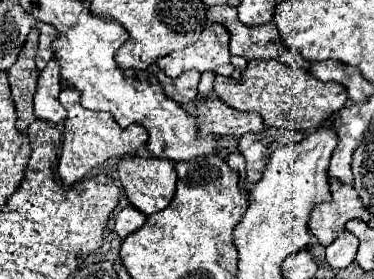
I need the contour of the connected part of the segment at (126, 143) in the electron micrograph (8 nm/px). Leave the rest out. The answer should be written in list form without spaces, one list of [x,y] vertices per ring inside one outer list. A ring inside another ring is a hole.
[[[66,88],[60,92],[60,104],[66,108],[68,118],[64,122],[64,142],[62,154],[58,160],[58,174],[66,186],[82,180],[94,166],[102,164],[108,158],[134,154],[140,146],[148,142],[148,132],[142,124],[130,124],[128,128],[120,128],[112,114],[94,112],[80,106],[80,94],[74,88]]]

